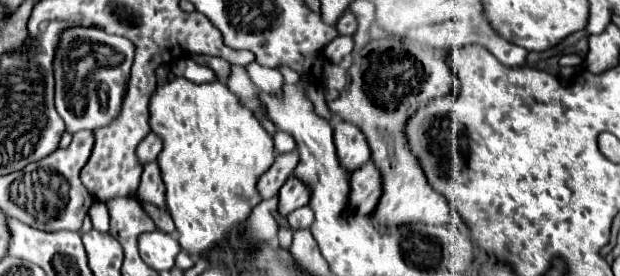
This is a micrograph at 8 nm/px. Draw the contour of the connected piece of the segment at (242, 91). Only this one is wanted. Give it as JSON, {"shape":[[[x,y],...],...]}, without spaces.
{"shape":[[[231,65],[231,75],[229,75],[229,79],[227,79],[227,87],[261,119],[263,127],[265,127],[271,135],[277,131],[277,129],[273,127],[273,123],[269,123],[269,121],[265,121],[265,119],[261,117],[261,113],[259,113],[259,101],[255,99],[257,93],[259,93],[259,89],[253,87],[253,83],[251,83],[251,79],[249,79],[249,75],[247,75],[247,71],[245,71],[243,67]]]}

